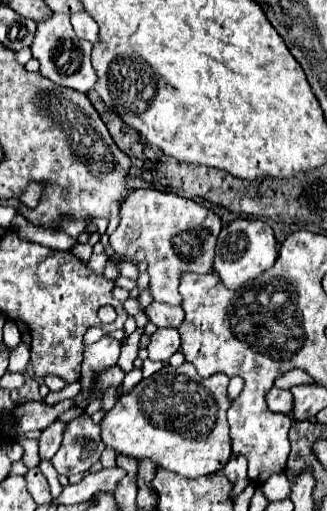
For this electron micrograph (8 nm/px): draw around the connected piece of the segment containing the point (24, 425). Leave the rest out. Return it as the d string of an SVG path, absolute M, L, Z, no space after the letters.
M62 400L54 406L46 406L44 402L28 402L22 406L16 406L16 430L18 432L30 432L30 430L44 430L50 426L62 412L74 406L74 400Z

